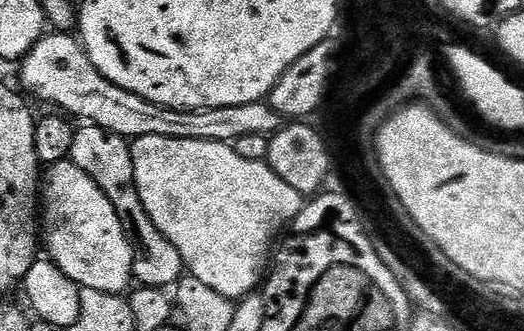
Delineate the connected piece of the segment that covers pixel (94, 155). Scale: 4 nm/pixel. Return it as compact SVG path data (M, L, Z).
M86 123L81 128L75 132L72 139L69 160L74 161L76 167L80 167L80 171L88 171L92 183L96 183L96 187L100 187L104 195L108 195L112 207L116 207L116 215L120 215L124 235L134 252L133 280L139 286L155 289L173 286L184 273L182 256L180 251L176 251L176 247L172 247L169 239L156 227L156 223L152 223L140 199L132 163L131 142L125 137L101 129L98 125Z

